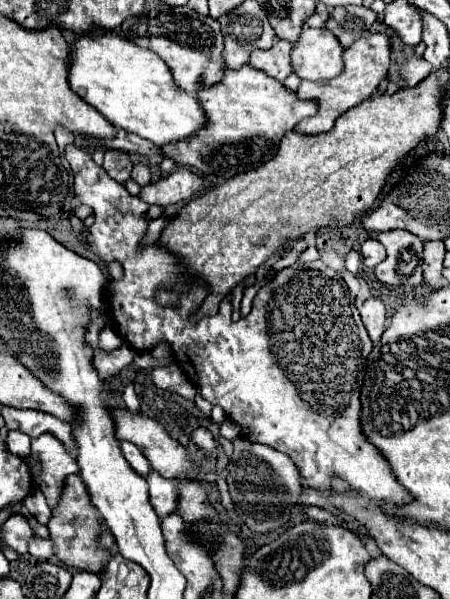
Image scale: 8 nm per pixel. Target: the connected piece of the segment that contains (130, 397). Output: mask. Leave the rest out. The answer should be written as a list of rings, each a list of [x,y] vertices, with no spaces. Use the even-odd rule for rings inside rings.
[[[126,386],[126,390],[124,390],[122,398],[124,398],[126,408],[130,408],[132,412],[138,412],[138,410],[140,410],[140,402],[138,402],[138,396],[136,396],[136,392],[134,392],[134,388],[132,388],[132,386]]]

